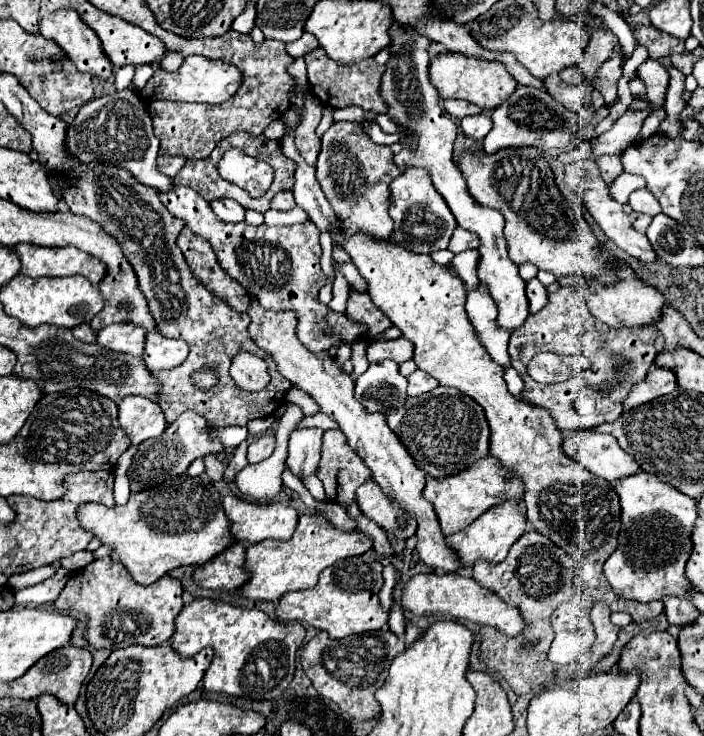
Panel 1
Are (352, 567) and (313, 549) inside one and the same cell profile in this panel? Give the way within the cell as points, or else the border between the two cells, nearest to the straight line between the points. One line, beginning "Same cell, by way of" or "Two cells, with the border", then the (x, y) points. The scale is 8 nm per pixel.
Two cells, with the border (278, 601), (287, 592), (306, 590), (316, 586), (321, 572), (325, 568), (336, 564), (339, 560), (360, 556), (371, 551)

